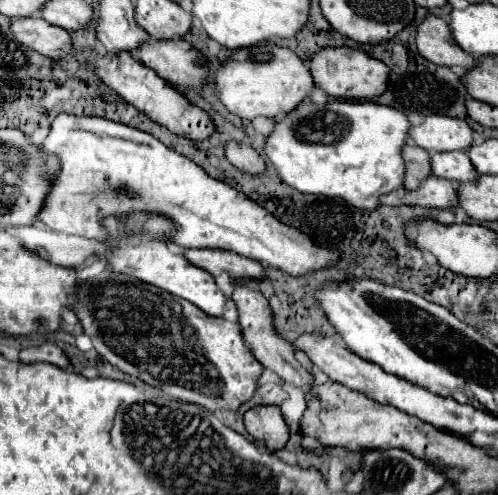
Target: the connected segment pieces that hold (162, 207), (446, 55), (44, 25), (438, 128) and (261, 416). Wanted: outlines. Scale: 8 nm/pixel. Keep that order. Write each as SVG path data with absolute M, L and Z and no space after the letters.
M60 114L54 118L50 136L46 138L46 142L40 148L46 152L52 152L52 154L58 154L60 162L62 162L60 172L54 178L52 190L44 202L44 208L38 214L38 220L52 230L76 234L76 236L84 236L84 238L94 238L94 240L104 240L108 236L100 224L100 220L104 216L120 214L120 212L148 210L148 212L166 214L168 218L172 218L178 224L178 230L174 232L172 242L182 248L230 250L240 256L262 262L266 266L278 268L290 276L312 274L312 272L330 268L340 260L338 250L316 246L306 232L286 226L280 220L274 220L276 216L272 216L264 206L254 204L254 200L250 200L242 192L208 176L192 160L166 148L158 138L154 138L148 132L142 132L142 130L136 130L136 128L130 128L126 124L112 122L106 118L98 118L98 116Z
M428 16L420 24L416 34L416 46L426 60L440 66L462 68L466 72L476 66L476 60L460 50L456 40L452 40L452 34L448 32L448 22L438 16Z
M16 18L12 20L12 30L22 44L52 60L64 60L72 50L70 32L42 18Z
M432 114L420 126L410 128L410 138L414 144L428 152L466 152L474 142L472 134L474 130L468 122L442 114Z
M254 406L244 414L244 426L254 440L262 440L268 450L276 452L288 442L290 430L284 424L278 406Z

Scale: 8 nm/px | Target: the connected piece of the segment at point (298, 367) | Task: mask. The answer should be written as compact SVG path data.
M236 286L234 292L232 292L232 300L240 312L240 326L242 326L242 334L244 334L244 340L250 344L250 350L252 354L256 356L256 360L260 360L260 364L264 368L270 368L274 370L286 384L290 386L296 386L296 388L302 388L304 392L308 392L314 384L312 380L312 374L296 360L294 356L294 348L276 334L274 326L272 326L272 312L270 312L270 306L268 306L268 300L260 294L260 292L254 292L250 290L248 286Z

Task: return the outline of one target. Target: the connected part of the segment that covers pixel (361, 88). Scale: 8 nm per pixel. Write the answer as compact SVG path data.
M324 48L316 52L310 60L310 72L318 88L326 90L332 98L344 100L370 100L380 96L388 88L388 68L384 62L368 56L362 50L354 48Z

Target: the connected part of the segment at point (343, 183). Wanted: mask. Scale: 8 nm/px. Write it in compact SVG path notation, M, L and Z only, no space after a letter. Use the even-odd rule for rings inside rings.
M312 102L298 106L298 112L292 110L284 120L276 124L276 130L268 136L264 152L270 162L276 166L280 178L304 194L318 196L340 196L346 204L354 208L374 210L380 206L380 196L396 188L404 188L404 160L402 148L406 146L410 122L408 118L390 106L376 102L328 102L322 110L312 112Z

